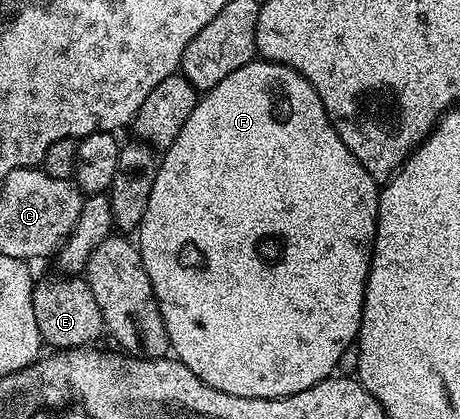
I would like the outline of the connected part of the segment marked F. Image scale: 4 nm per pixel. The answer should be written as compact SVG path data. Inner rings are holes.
M254 58L242 66L242 70L234 70L234 74L222 78L218 86L197 99L178 138L163 149L156 166L154 186L150 189L150 202L146 202L146 214L138 229L140 257L156 295L175 359L194 370L206 386L242 398L282 400L328 379L337 371L339 358L346 348L355 345L360 335L364 291L372 265L372 243L378 231L379 201L378 181L360 165L354 154L350 154L350 150L346 150L346 142L338 138L338 130L334 130L326 106L322 106L322 98L318 98L314 86L310 86L302 74L285 64Z

